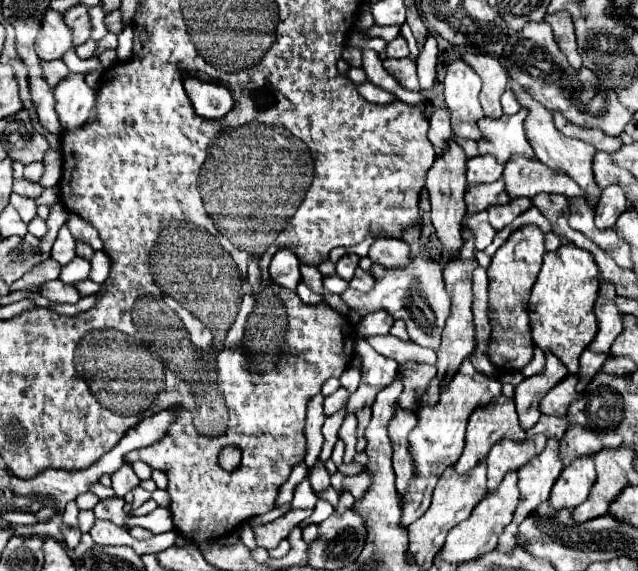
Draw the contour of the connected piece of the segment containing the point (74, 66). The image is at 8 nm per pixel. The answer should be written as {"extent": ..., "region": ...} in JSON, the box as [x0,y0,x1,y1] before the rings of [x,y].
{"extent":[62,51,98,73],"region":[[[68,51],[62,59],[64,59],[64,63],[70,67],[72,73],[90,73],[92,69],[98,67],[98,63],[84,63],[84,61],[74,53],[74,51],[72,51],[72,53]]]}

